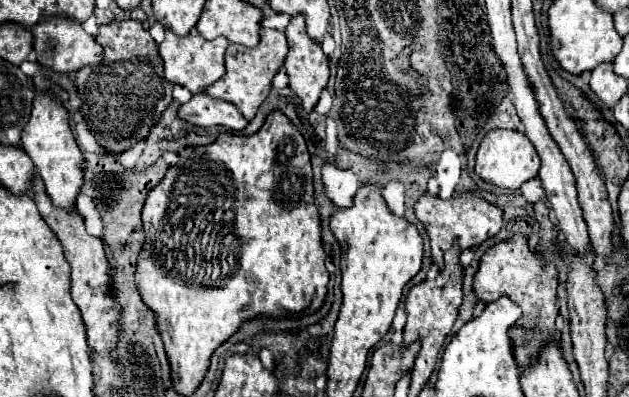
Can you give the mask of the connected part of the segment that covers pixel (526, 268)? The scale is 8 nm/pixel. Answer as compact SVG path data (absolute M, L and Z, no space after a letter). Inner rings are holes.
M513 235L507 241L495 243L489 247L481 261L479 271L475 273L475 293L483 303L489 303L493 299L499 299L501 295L509 295L515 303L521 305L523 317L513 325L513 343L515 343L515 355L521 371L535 361L535 357L541 351L541 345L553 339L555 333L555 297L557 297L557 283L559 273L553 263L545 263L543 255L537 251L531 251L527 235Z

